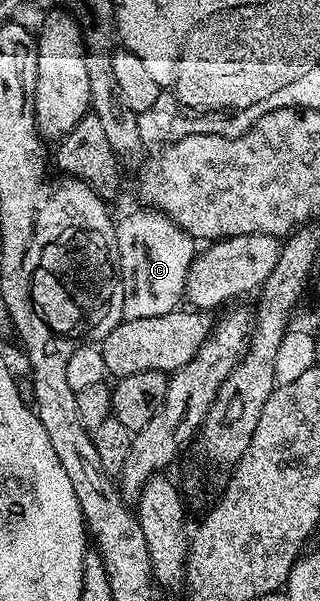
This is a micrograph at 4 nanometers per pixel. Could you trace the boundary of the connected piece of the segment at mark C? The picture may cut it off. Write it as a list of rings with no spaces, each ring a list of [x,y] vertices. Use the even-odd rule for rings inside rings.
[[[139,208],[117,221],[117,250],[124,286],[123,317],[159,317],[175,311],[185,295],[187,270],[196,255],[196,242],[157,209]]]

